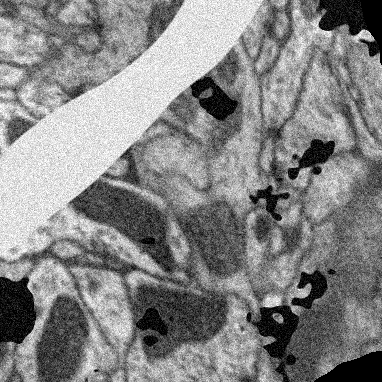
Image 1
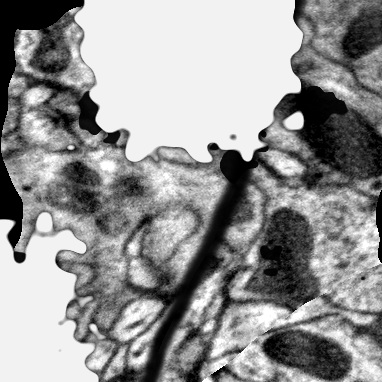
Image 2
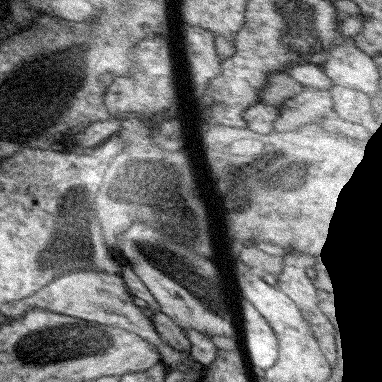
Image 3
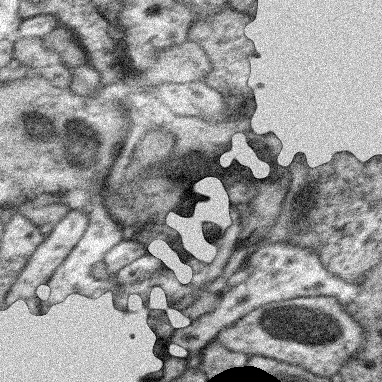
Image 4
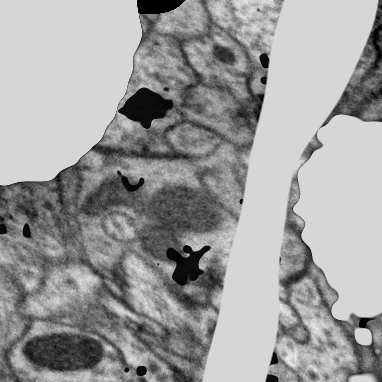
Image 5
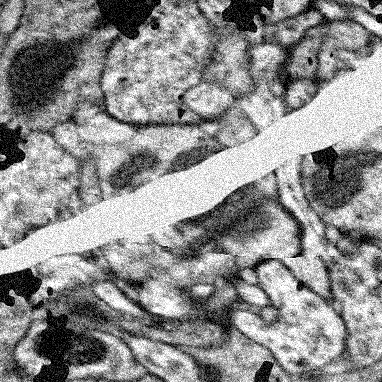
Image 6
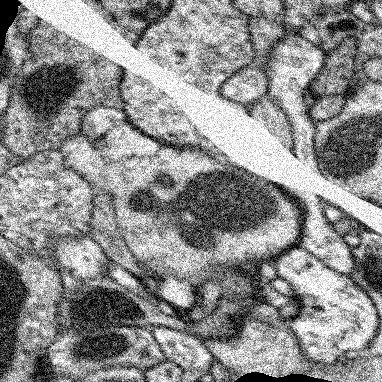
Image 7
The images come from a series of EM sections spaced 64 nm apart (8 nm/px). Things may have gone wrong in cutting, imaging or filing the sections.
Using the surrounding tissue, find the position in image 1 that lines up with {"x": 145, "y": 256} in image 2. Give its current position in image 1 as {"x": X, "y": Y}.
{"x": 161, "y": 144}

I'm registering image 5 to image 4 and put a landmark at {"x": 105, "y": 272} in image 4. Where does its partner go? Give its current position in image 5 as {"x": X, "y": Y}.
{"x": 297, "y": 333}

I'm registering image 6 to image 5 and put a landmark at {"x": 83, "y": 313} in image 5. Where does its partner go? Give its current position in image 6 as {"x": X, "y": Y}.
{"x": 88, "y": 310}

